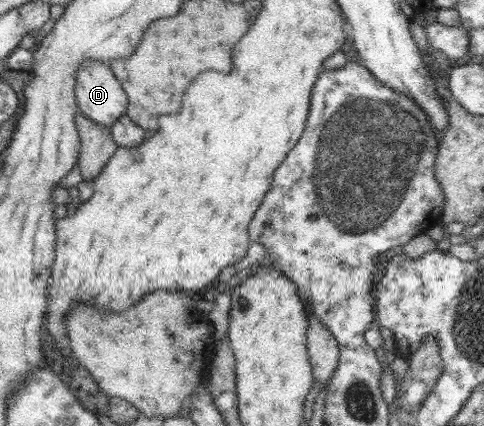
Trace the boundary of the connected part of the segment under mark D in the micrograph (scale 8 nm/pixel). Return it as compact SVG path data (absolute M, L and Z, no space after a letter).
M88 60L80 66L76 76L75 96L79 111L88 119L111 127L111 125L126 114L128 98L124 88L116 79L109 64L104 64L98 60Z

